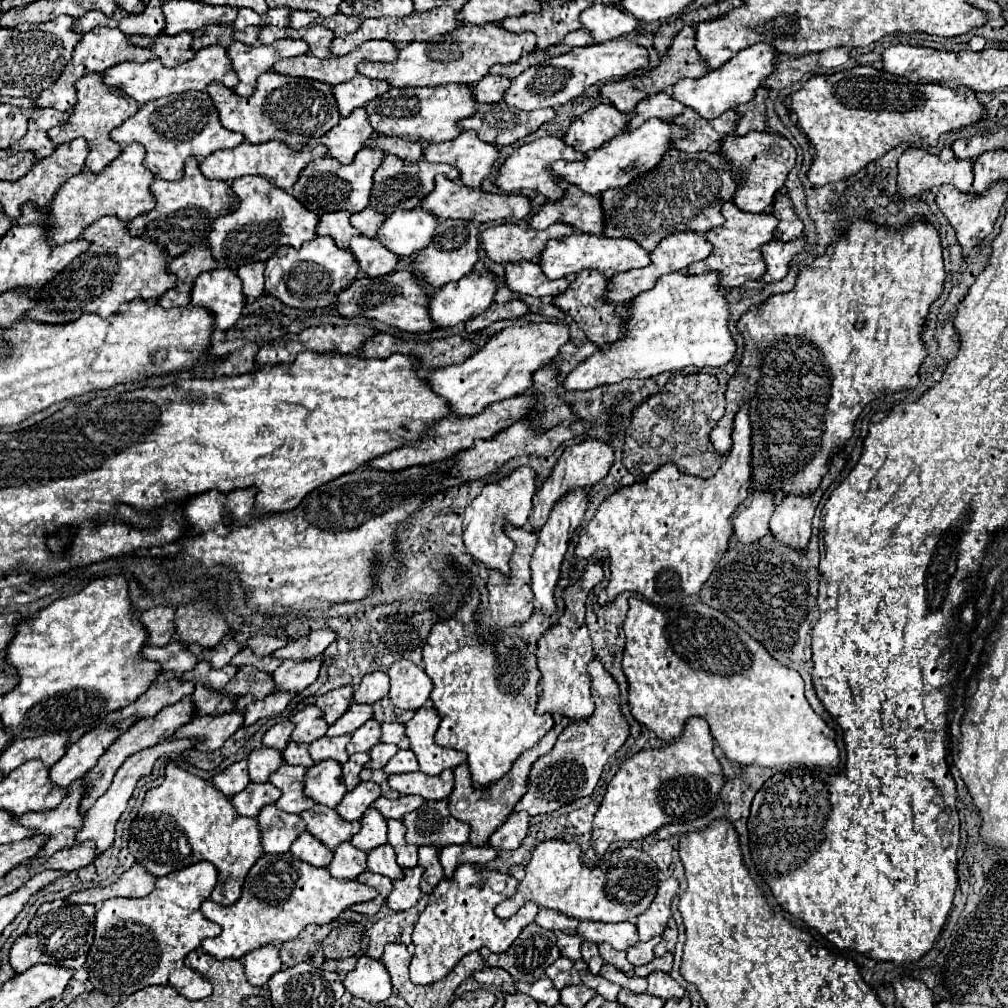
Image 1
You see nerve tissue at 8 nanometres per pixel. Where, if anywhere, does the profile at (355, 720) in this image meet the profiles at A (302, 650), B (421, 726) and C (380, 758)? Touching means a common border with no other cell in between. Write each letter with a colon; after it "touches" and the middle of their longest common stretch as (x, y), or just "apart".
A: apart
B: apart
C: apart

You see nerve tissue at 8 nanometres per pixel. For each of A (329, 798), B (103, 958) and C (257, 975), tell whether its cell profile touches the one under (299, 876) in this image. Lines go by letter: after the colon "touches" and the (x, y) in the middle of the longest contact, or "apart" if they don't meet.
A: apart
B: touches (209, 920)
C: touches (259, 948)

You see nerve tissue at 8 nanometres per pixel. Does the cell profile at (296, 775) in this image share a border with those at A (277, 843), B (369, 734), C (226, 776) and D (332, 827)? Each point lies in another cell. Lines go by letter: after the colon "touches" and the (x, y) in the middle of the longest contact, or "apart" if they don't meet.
A: touches (285, 810)
B: apart
C: apart
D: touches (308, 809)

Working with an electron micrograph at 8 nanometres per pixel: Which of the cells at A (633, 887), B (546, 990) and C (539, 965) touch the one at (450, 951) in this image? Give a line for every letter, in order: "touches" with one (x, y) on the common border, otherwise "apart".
A: touches (518, 909)
B: apart
C: touches (510, 945)

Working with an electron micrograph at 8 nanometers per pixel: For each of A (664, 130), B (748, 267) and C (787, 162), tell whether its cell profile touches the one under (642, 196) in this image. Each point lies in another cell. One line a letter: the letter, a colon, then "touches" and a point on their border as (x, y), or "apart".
A: touches (636, 175)
B: touches (721, 215)
C: touches (731, 171)

